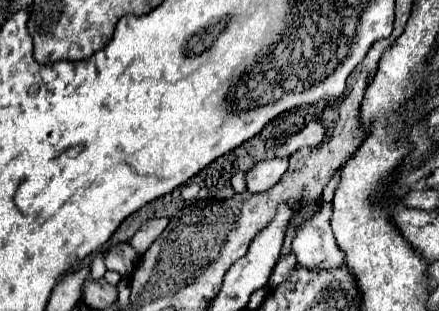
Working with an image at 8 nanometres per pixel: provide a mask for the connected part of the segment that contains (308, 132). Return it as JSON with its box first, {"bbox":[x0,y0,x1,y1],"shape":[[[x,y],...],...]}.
{"bbox":[276,119,322,157],"shape":[[[312,119],[308,127],[292,135],[284,145],[276,149],[276,157],[290,157],[300,147],[316,147],[320,141],[322,141],[322,123],[318,123],[318,119]]]}

